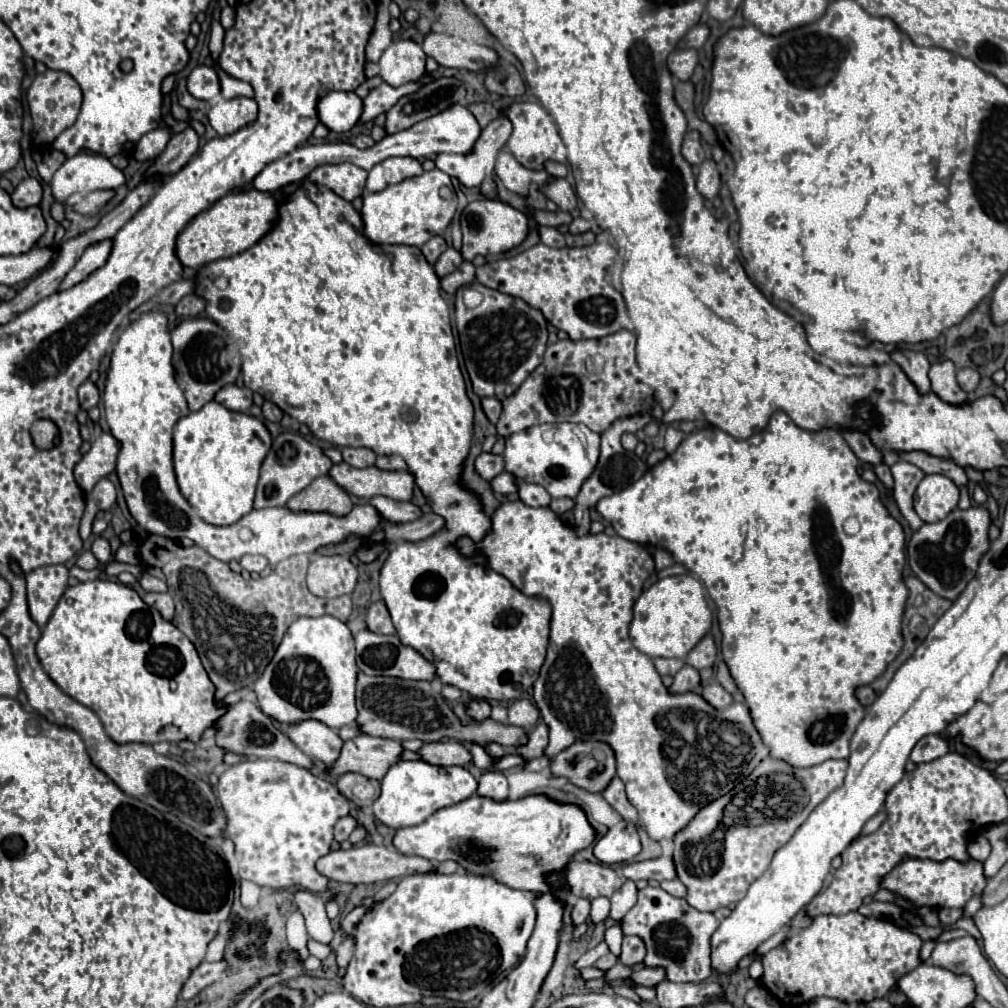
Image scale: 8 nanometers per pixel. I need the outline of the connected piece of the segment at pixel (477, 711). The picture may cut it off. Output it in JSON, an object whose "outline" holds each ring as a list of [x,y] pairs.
{"outline":[[[471,700],[467,704],[467,714],[469,714],[469,718],[483,720],[483,718],[487,718],[491,714],[491,706],[485,700]]]}

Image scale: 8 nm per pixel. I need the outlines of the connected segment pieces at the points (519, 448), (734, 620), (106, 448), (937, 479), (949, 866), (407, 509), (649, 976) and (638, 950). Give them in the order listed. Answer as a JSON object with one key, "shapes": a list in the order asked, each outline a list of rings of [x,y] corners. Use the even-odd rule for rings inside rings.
{"shapes":[[[[539,424],[507,438],[507,472],[523,482],[543,486],[551,498],[577,498],[583,482],[593,474],[599,460],[599,434],[585,424]]],[[[775,412],[769,424],[761,432],[745,440],[737,440],[719,428],[703,428],[691,432],[673,454],[669,454],[665,460],[649,468],[643,474],[643,478],[639,478],[637,482],[633,482],[631,486],[623,488],[617,494],[601,498],[595,504],[595,510],[607,522],[611,522],[611,526],[621,538],[669,550],[675,562],[683,564],[693,576],[699,576],[699,580],[707,586],[709,596],[717,606],[717,620],[723,636],[721,642],[723,660],[729,666],[729,672],[745,698],[753,724],[761,734],[763,744],[769,748],[771,758],[783,760],[795,768],[815,766],[819,762],[825,762],[827,758],[847,758],[855,726],[865,716],[865,708],[857,700],[855,690],[857,686],[865,686],[875,678],[879,678],[885,672],[885,668],[897,658],[903,646],[901,618],[905,612],[905,602],[909,598],[909,590],[903,580],[903,566],[907,558],[905,532],[901,522],[895,520],[883,506],[877,486],[865,482],[859,476],[857,466],[859,458],[843,440],[841,432],[835,432],[835,428],[821,428],[817,432],[807,432],[799,428],[785,412]],[[851,516],[855,516],[861,524],[857,536],[849,536],[843,532],[843,522]]],[[[103,432],[91,446],[91,450],[75,466],[75,478],[79,486],[89,492],[101,478],[115,470],[115,460],[119,454],[119,440],[113,434]]],[[[929,474],[915,492],[915,510],[923,522],[939,522],[957,508],[959,488],[943,474]]],[[[971,860],[971,866],[959,866],[959,862],[943,862],[943,866],[939,866],[939,862],[903,862],[903,866],[883,882],[883,888],[909,898],[915,906],[963,908],[971,896],[983,892],[985,884],[983,864],[977,860]]],[[[373,496],[367,504],[371,504],[379,512],[383,522],[411,522],[421,514],[421,510],[415,504],[397,502],[385,496]]],[[[643,968],[639,972],[635,972],[633,976],[629,976],[637,986],[655,986],[661,980],[665,980],[665,968]]],[[[625,936],[619,962],[625,966],[631,966],[631,964],[643,962],[643,958],[645,958],[645,942],[639,936]]]]}

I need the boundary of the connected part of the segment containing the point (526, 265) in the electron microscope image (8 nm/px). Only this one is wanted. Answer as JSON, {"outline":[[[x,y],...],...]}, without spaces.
{"outline":[[[597,234],[591,246],[583,248],[549,248],[545,244],[537,244],[513,258],[493,260],[477,268],[477,280],[487,288],[511,294],[515,298],[525,300],[529,306],[543,312],[543,316],[559,330],[565,330],[571,340],[583,338],[603,338],[607,334],[619,330],[631,330],[631,320],[627,318],[627,308],[623,296],[605,280],[605,268],[615,260],[615,246],[611,244],[607,234]]]}

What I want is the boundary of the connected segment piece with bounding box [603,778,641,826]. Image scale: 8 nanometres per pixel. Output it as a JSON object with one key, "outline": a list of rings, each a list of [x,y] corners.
{"outline":[[[613,778],[611,786],[607,786],[607,790],[603,792],[605,800],[611,804],[611,808],[621,814],[627,822],[633,822],[635,826],[641,826],[639,824],[639,816],[637,816],[637,810],[631,806],[631,802],[627,800],[627,794],[625,794],[625,786],[619,778]]]}

